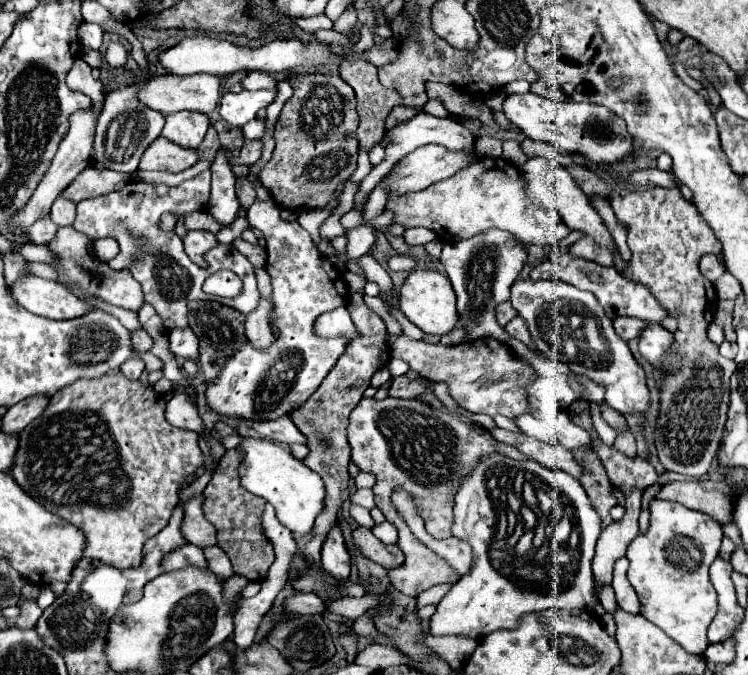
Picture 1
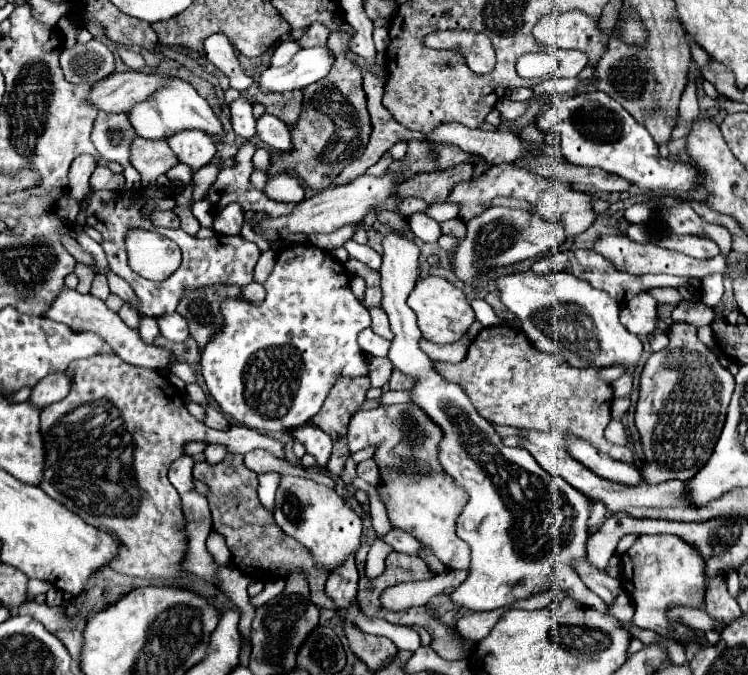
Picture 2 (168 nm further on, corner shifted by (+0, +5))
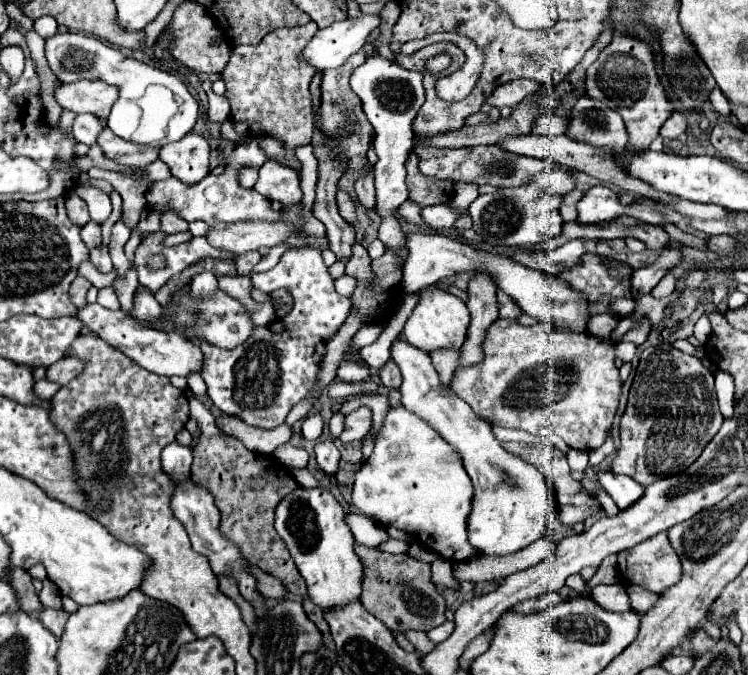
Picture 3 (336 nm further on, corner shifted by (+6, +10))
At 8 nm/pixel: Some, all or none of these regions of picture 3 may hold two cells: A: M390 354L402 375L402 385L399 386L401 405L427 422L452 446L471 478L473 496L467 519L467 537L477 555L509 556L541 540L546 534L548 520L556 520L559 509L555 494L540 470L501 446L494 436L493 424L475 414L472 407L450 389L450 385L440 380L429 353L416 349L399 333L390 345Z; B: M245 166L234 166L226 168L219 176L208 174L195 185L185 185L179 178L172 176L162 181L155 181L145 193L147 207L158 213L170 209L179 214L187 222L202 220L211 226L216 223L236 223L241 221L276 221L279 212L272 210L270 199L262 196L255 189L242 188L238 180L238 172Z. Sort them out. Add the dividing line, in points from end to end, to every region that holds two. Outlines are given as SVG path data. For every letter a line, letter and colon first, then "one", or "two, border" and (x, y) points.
A: one
B: one

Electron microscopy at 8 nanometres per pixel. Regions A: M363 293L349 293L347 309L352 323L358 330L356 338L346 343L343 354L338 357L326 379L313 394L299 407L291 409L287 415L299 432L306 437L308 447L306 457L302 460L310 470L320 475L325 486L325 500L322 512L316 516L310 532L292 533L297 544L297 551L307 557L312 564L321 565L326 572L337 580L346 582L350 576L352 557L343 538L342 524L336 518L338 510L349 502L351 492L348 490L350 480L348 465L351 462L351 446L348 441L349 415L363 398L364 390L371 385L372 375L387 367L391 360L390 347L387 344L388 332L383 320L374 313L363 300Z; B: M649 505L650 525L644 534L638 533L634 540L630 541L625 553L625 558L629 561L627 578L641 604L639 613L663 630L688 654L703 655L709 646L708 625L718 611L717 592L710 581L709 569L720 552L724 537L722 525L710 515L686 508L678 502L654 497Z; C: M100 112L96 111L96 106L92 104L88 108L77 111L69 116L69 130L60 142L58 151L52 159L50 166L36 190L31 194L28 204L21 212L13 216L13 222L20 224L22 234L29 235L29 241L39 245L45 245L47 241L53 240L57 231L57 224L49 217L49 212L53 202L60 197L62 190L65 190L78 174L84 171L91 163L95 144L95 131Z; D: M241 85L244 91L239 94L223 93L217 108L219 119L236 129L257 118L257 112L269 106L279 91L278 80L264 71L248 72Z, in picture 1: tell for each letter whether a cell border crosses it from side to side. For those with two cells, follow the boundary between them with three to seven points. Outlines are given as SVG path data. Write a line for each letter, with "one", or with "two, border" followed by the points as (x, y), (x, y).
A: two, border (338, 522), (326, 532), (320, 548), (319, 562), (321, 564)
B: one
C: two, border (48, 215), (45, 214), (30, 225), (21, 228)
D: two, border (244, 89), (268, 88), (275, 93)

